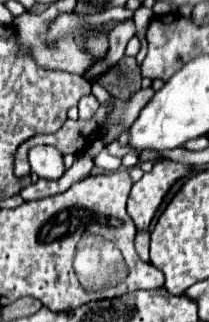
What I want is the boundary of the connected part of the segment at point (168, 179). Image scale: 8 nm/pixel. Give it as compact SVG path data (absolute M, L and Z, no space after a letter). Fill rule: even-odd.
M164 159L154 163L152 171L144 173L144 177L134 183L128 199L128 215L138 231L146 231L150 227L150 219L154 219L158 205L182 177L188 177L188 165Z

